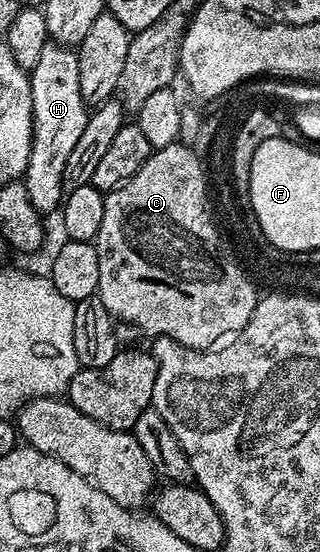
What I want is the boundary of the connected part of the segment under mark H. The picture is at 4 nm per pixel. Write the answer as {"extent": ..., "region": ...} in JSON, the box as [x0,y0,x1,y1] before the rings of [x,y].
{"extent":[24,42,90,214],"region":[[[48,42],[36,66],[29,69],[30,89],[32,90],[32,114],[34,133],[32,134],[32,154],[28,156],[28,166],[24,183],[32,206],[43,214],[57,213],[64,199],[64,166],[84,126],[90,112],[80,92],[80,62],[73,47]]]}

